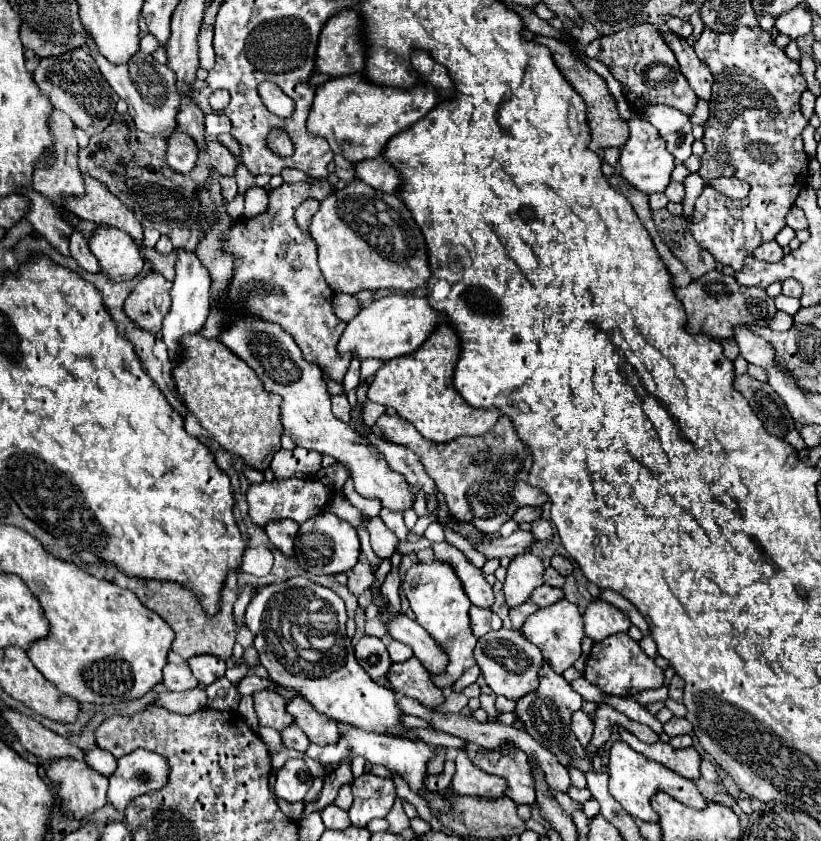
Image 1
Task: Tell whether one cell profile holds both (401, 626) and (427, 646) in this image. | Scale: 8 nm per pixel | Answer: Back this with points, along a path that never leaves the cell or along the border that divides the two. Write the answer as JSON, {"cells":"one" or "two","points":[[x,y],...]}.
{"cells":"one","points":[[404,625],[422,636]]}

